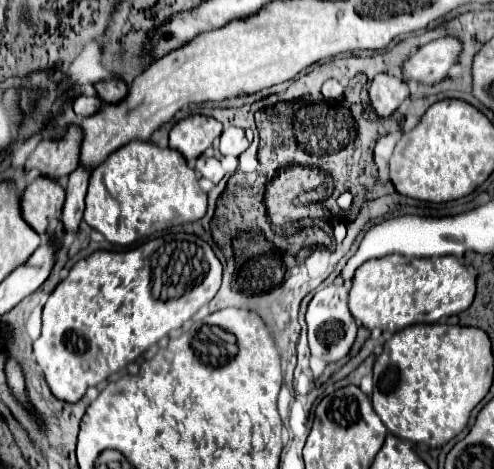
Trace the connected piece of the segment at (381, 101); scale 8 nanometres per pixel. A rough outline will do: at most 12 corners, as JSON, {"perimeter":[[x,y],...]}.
{"perimeter":[[376,74],[370,102],[390,116],[408,98],[404,80]]}

